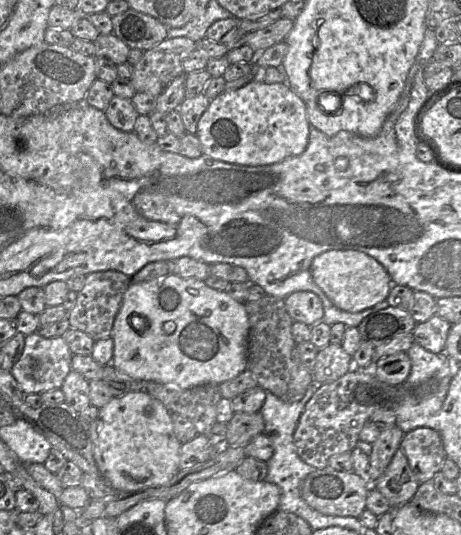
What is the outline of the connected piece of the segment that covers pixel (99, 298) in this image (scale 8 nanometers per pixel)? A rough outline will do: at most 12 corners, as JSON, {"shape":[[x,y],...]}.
{"shape":[[87,274],[67,316],[94,341],[111,336],[132,279]]}

